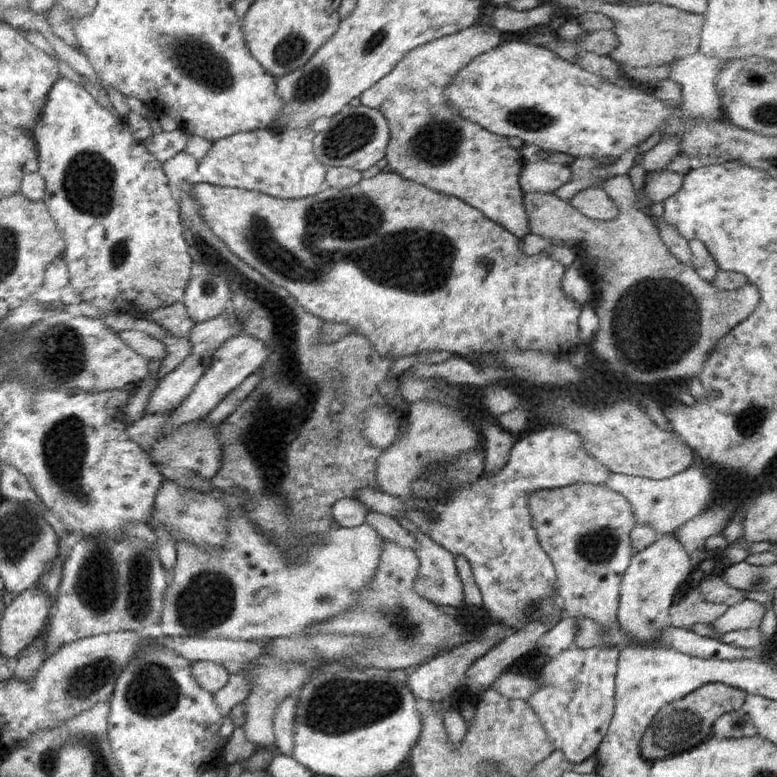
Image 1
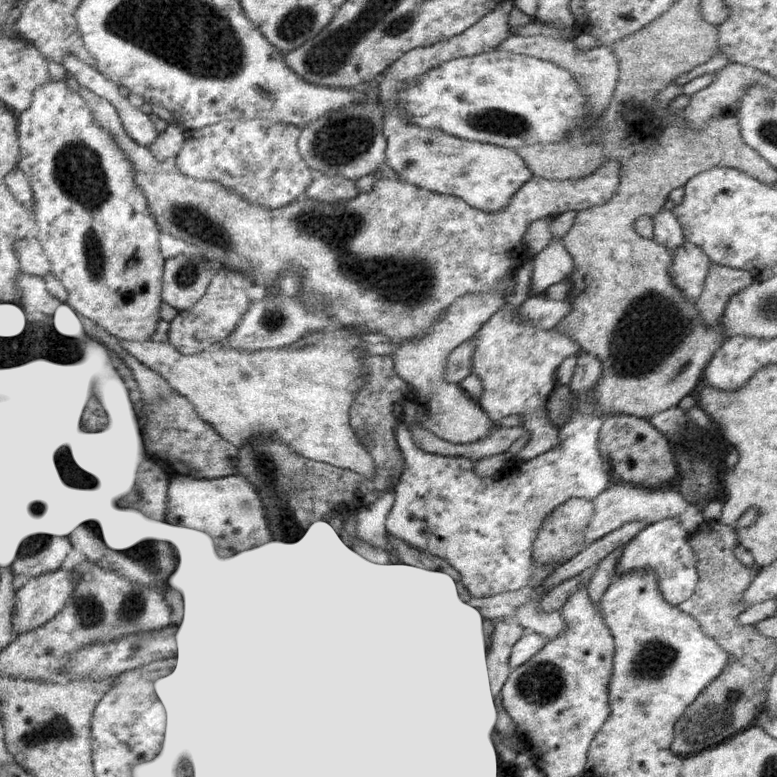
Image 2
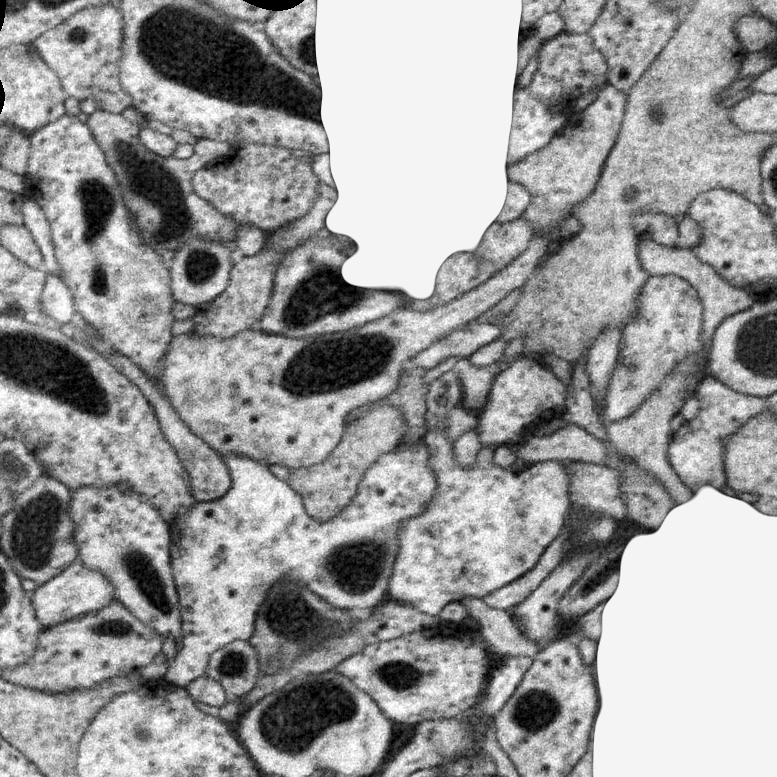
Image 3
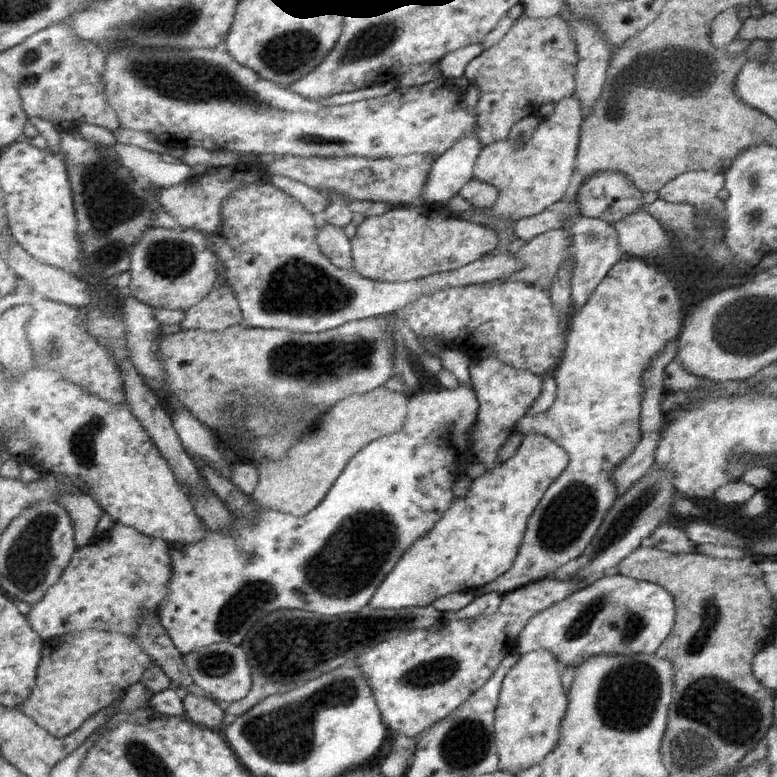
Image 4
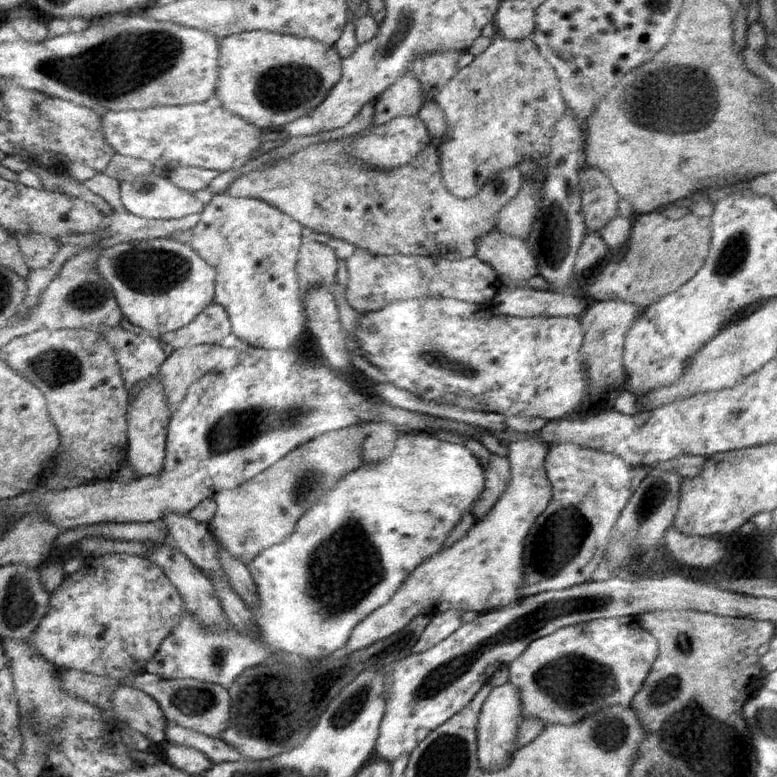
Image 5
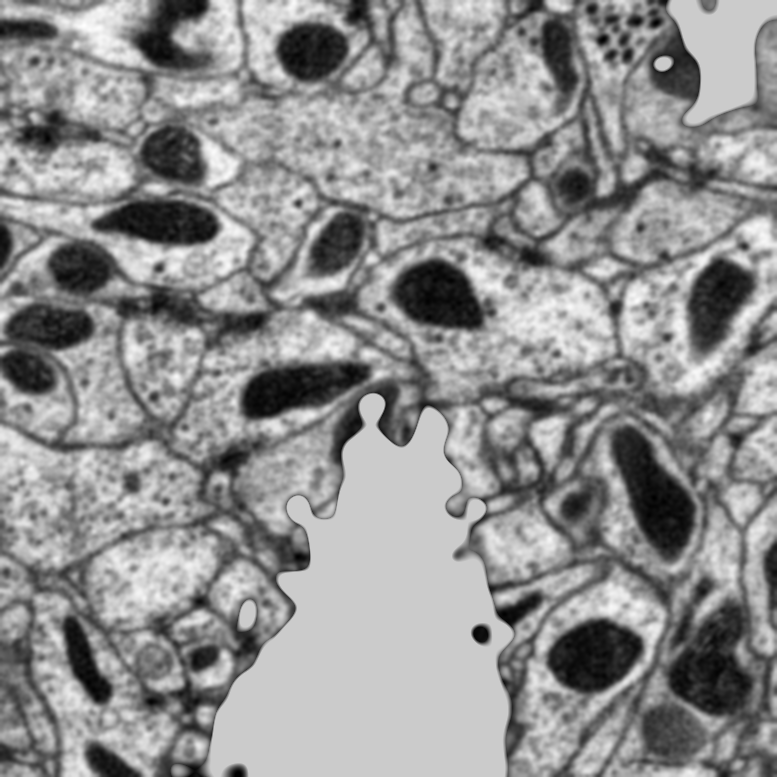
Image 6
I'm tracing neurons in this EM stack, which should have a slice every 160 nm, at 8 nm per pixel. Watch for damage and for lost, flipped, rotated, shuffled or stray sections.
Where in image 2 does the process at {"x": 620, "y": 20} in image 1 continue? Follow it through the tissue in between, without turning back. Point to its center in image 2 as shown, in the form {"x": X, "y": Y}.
{"x": 655, "y": 352}

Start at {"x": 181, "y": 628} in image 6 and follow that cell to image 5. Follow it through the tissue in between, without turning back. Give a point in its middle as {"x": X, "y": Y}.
{"x": 355, "y": 550}

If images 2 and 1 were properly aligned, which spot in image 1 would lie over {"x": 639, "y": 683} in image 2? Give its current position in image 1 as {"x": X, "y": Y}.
{"x": 627, "y": 689}

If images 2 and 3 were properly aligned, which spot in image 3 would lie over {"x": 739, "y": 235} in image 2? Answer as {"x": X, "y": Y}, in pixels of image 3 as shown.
{"x": 745, "y": 265}

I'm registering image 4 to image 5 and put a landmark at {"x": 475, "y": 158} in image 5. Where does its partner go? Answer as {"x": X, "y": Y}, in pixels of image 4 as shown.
{"x": 490, "y": 128}

